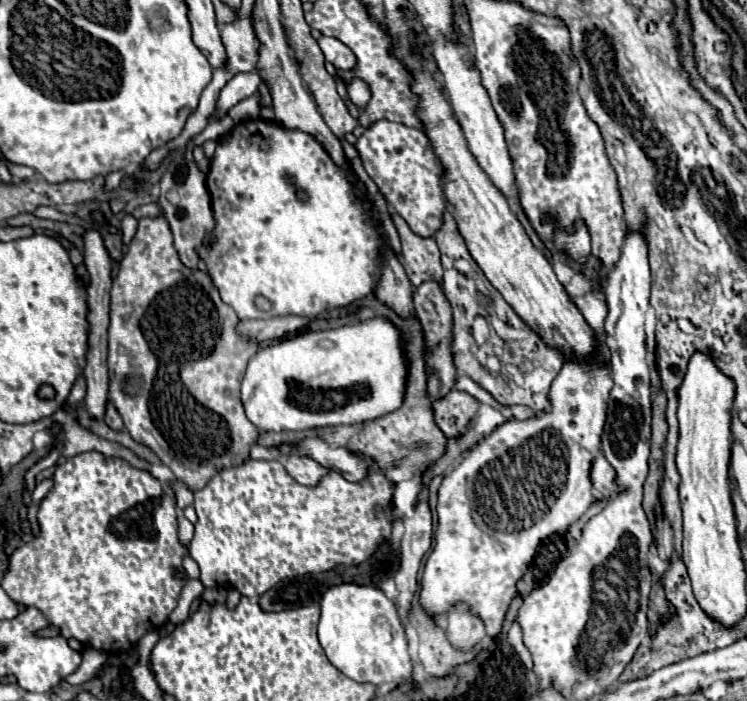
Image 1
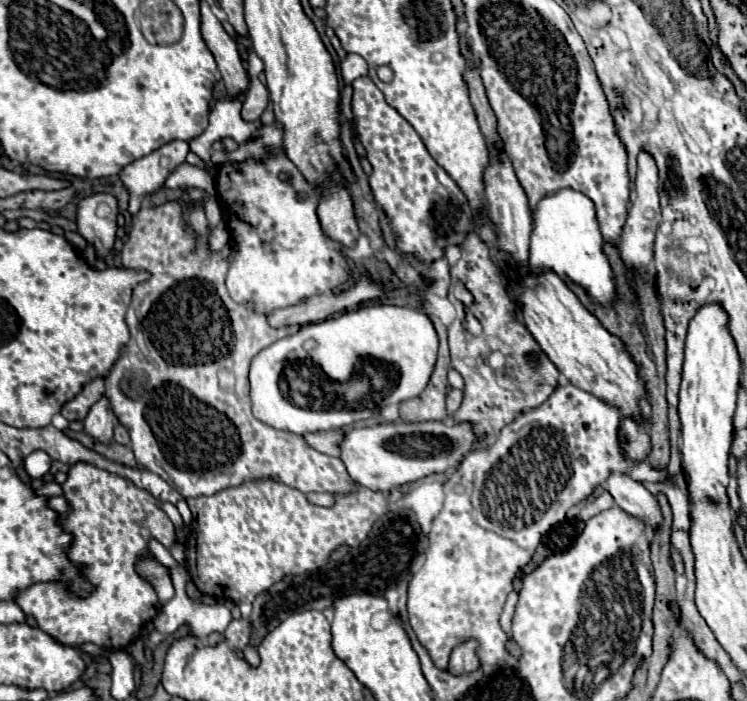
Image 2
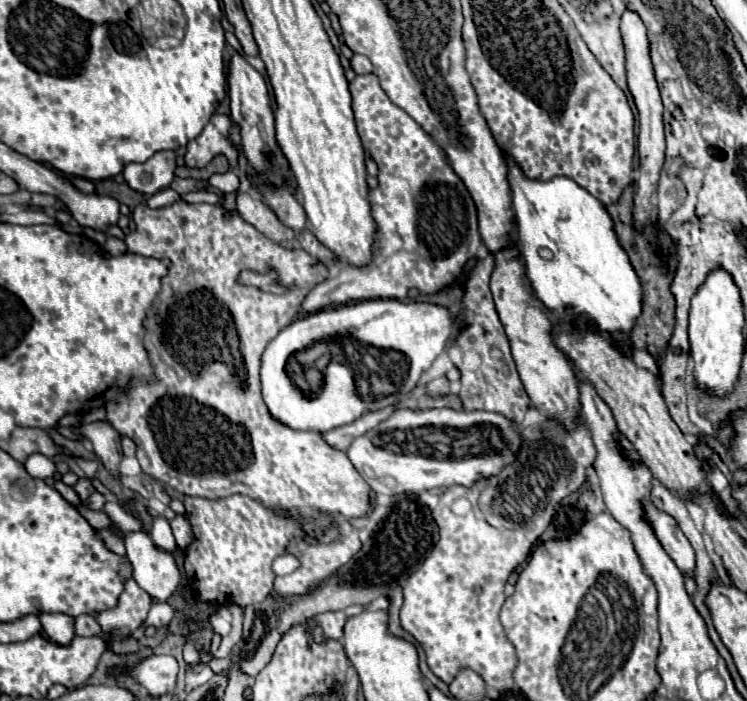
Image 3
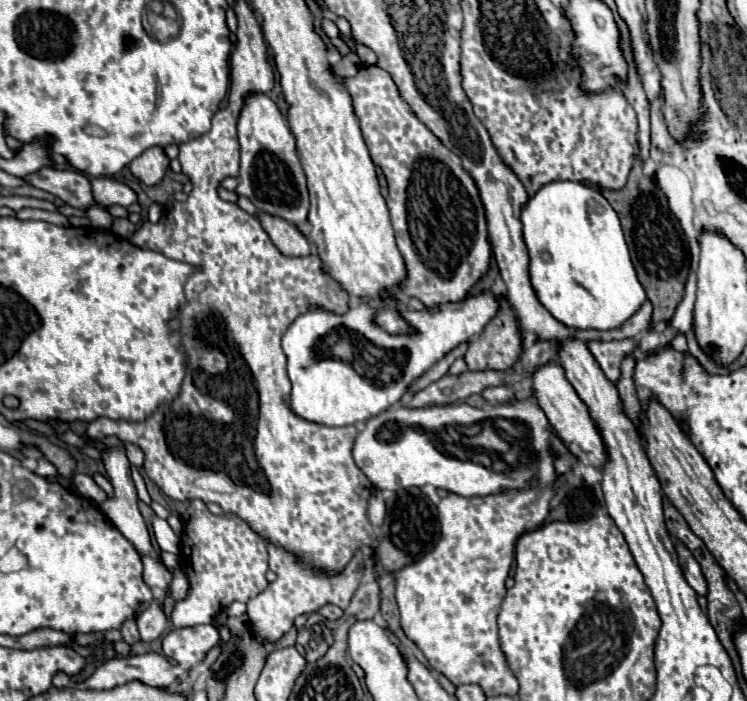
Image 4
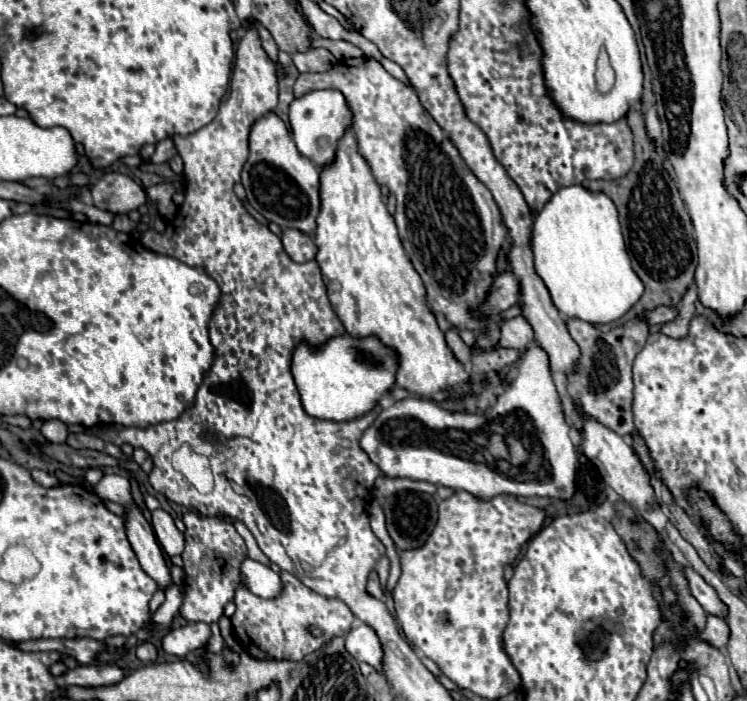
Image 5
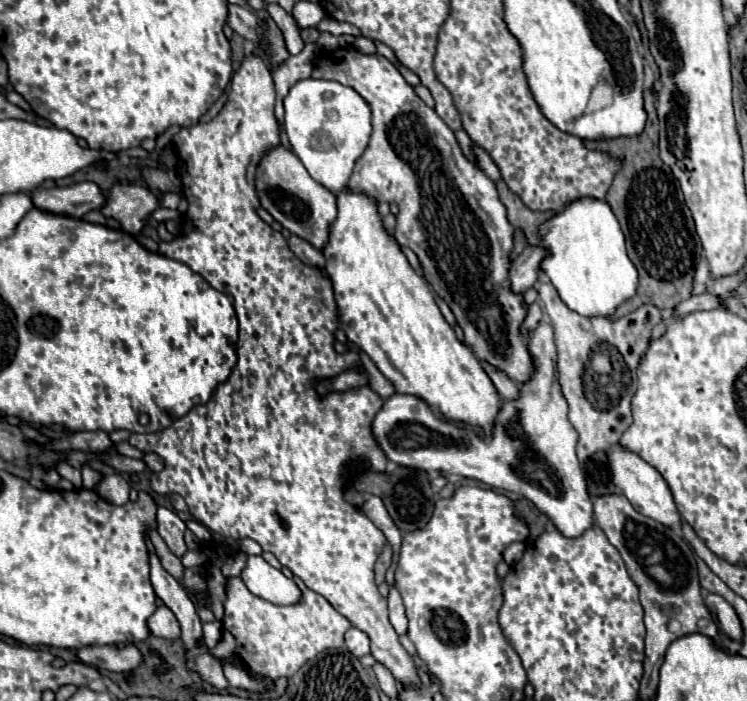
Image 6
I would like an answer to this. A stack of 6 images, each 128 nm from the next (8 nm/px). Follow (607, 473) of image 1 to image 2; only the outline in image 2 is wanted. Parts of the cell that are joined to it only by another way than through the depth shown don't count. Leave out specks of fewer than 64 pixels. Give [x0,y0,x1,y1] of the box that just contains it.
[606,472,662,530]

